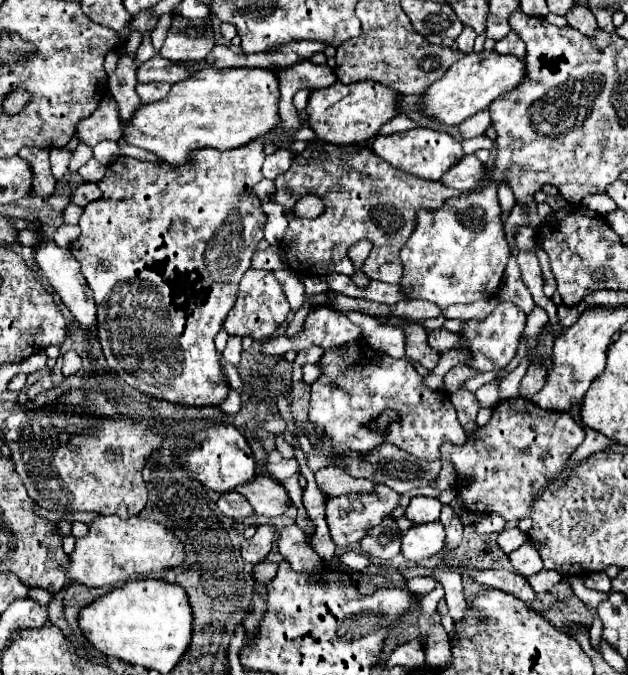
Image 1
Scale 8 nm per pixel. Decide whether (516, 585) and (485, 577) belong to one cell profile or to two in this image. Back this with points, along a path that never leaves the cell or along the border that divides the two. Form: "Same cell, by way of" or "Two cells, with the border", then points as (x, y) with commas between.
Same cell, by way of (501, 584)

